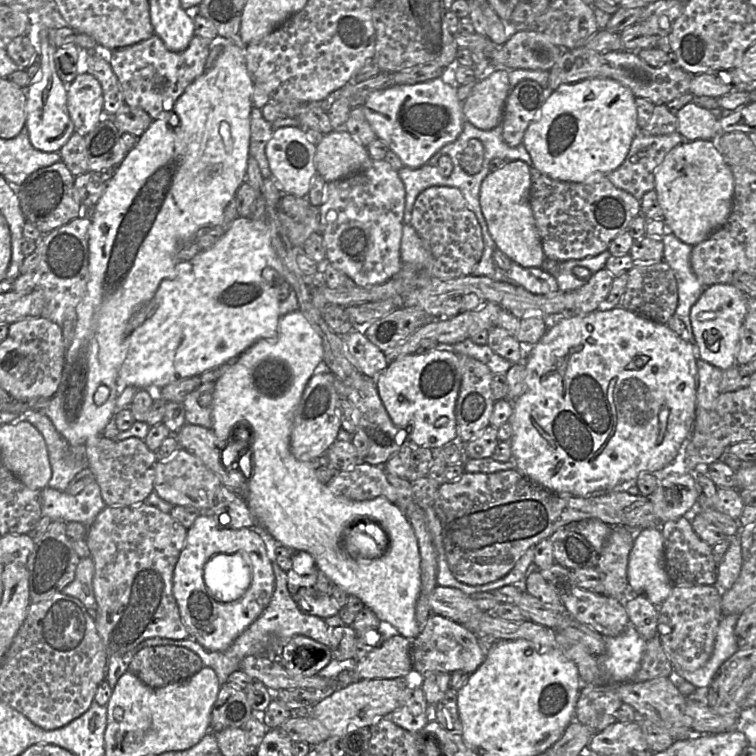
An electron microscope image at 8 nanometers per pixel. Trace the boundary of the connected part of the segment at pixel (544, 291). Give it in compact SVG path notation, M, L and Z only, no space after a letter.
M512 262L507 271L497 268L491 279L512 281L535 295L553 295L561 292L555 277L541 268L524 268Z

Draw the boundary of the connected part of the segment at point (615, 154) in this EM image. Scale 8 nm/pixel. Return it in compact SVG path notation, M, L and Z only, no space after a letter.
M589 78L547 91L547 98L523 139L533 167L554 180L575 183L583 183L593 176L606 176L617 169L639 131L635 99L630 88L610 78Z

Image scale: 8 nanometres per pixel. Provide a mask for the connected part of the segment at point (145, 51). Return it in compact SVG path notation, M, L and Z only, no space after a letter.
M154 34L147 40L107 52L107 57L120 83L124 103L143 109L154 120L162 112L172 110L187 87L205 72L211 45L208 40L195 35L184 51L172 52Z

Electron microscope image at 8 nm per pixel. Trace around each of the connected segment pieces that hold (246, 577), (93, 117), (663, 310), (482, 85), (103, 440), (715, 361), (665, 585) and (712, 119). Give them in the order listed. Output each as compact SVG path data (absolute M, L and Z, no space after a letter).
M217 554L204 566L203 579L213 597L222 603L238 600L250 585L250 568L242 554Z
M81 71L67 85L67 109L75 132L86 136L104 117L104 99L99 81L90 73Z
M665 261L635 264L627 274L627 286L620 306L638 316L666 324L678 304L677 280L671 267Z
M497 68L486 74L463 102L465 120L481 130L495 128L502 122L509 92L509 69Z
M96 435L86 441L85 452L88 467L94 473L106 506L136 506L146 502L154 491L158 459L144 440L133 437L115 441L103 435Z
M714 284L705 288L690 310L693 334L703 361L721 369L735 364L741 328L747 314L747 295L733 284Z
M660 526L636 532L628 559L627 578L635 594L646 596L656 606L670 595L674 584L665 568Z
M692 101L683 106L676 114L678 119L677 131L685 141L715 140L718 137L719 115L707 110Z

